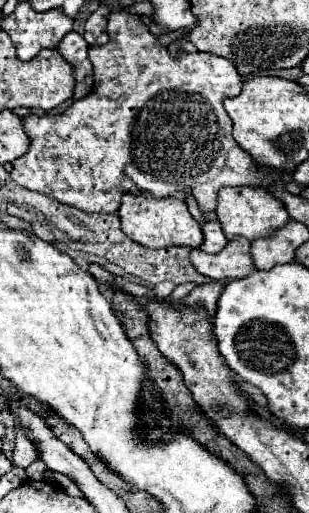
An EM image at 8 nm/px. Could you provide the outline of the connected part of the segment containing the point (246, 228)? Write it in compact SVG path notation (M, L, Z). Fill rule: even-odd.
M226 187L218 195L218 207L216 207L218 219L222 223L222 229L232 241L234 237L246 237L250 241L256 241L260 237L272 237L278 229L282 229L288 221L290 215L280 199L270 195L266 189L258 187Z

